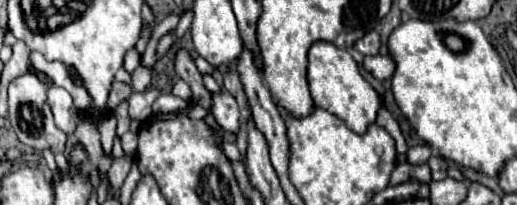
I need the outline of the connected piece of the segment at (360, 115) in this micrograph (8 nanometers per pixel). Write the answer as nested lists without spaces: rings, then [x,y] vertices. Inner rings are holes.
[[[316,42],[308,52],[308,84],[314,104],[338,116],[352,132],[366,134],[368,126],[376,122],[376,114],[382,108],[382,96],[364,80],[354,58],[344,48],[330,42]]]

